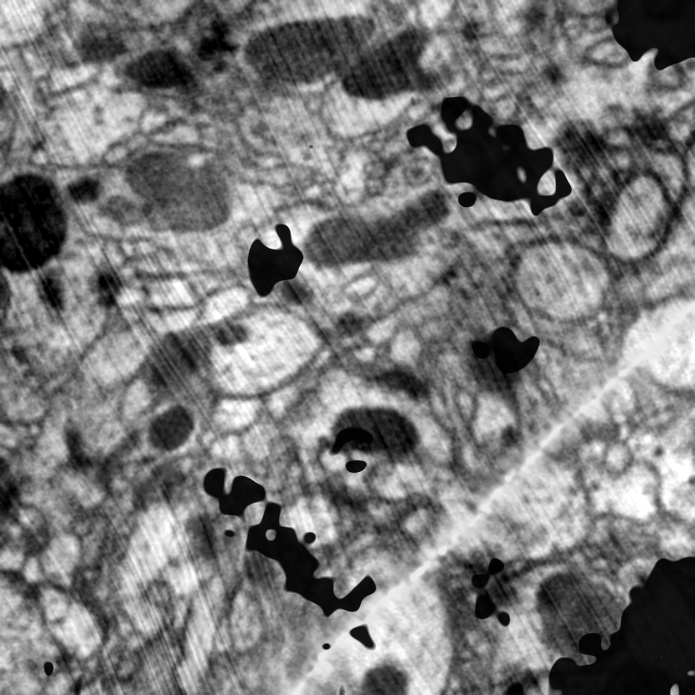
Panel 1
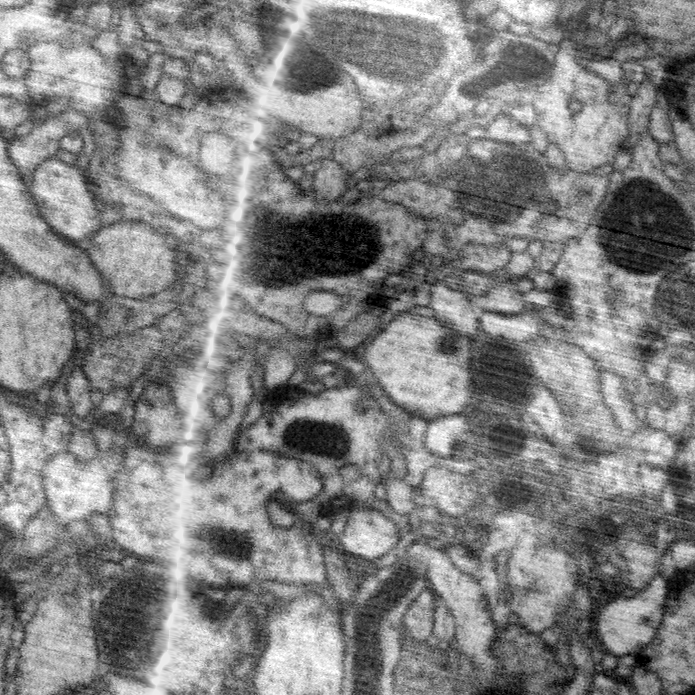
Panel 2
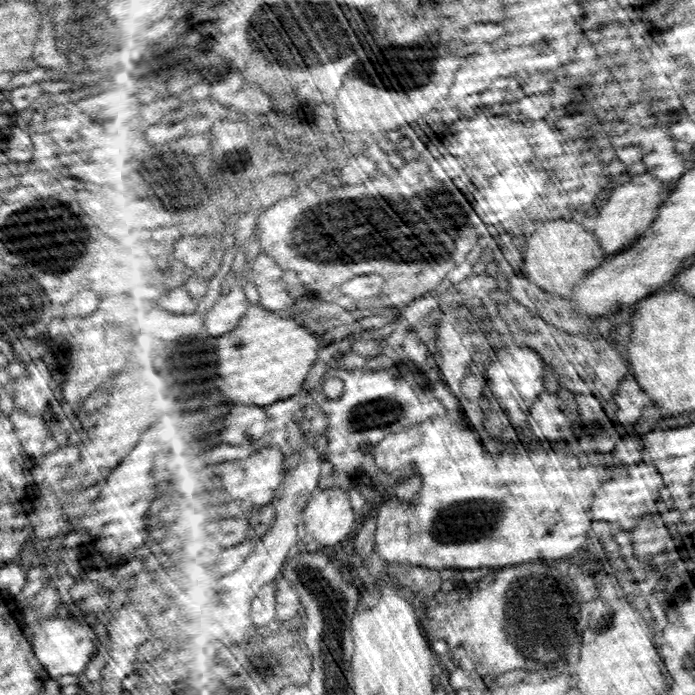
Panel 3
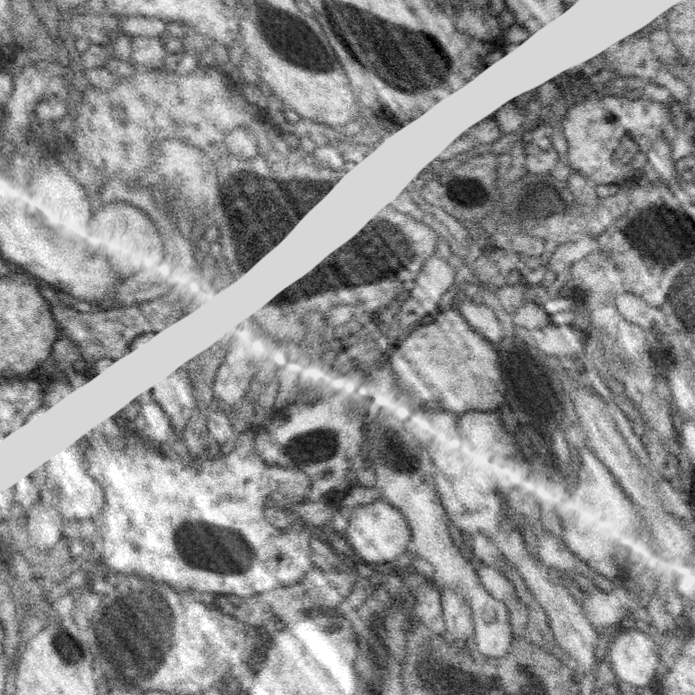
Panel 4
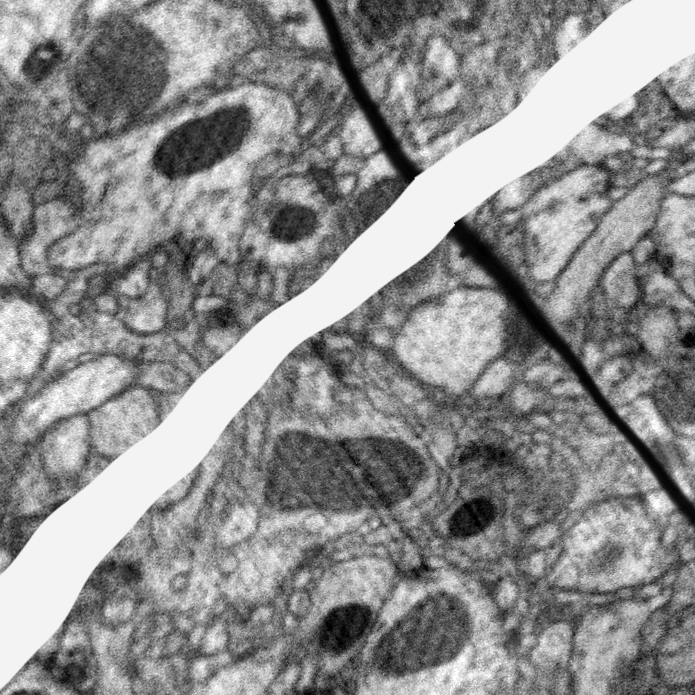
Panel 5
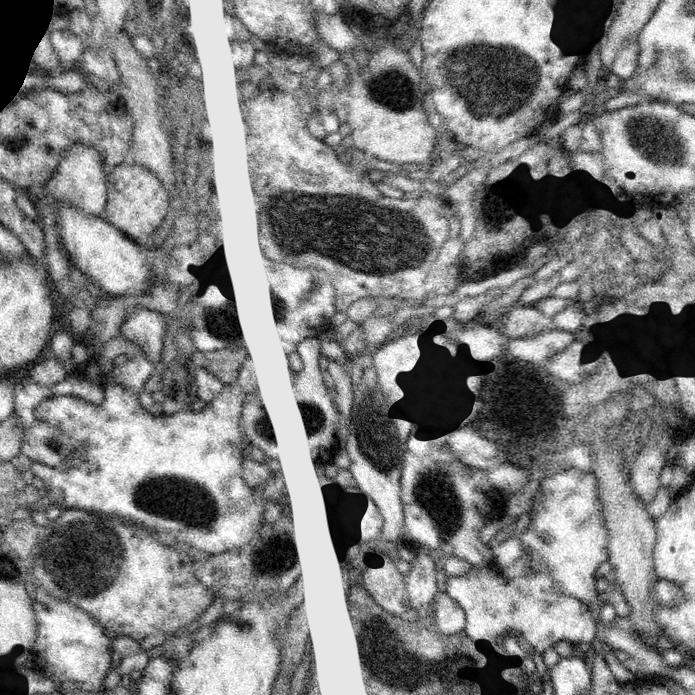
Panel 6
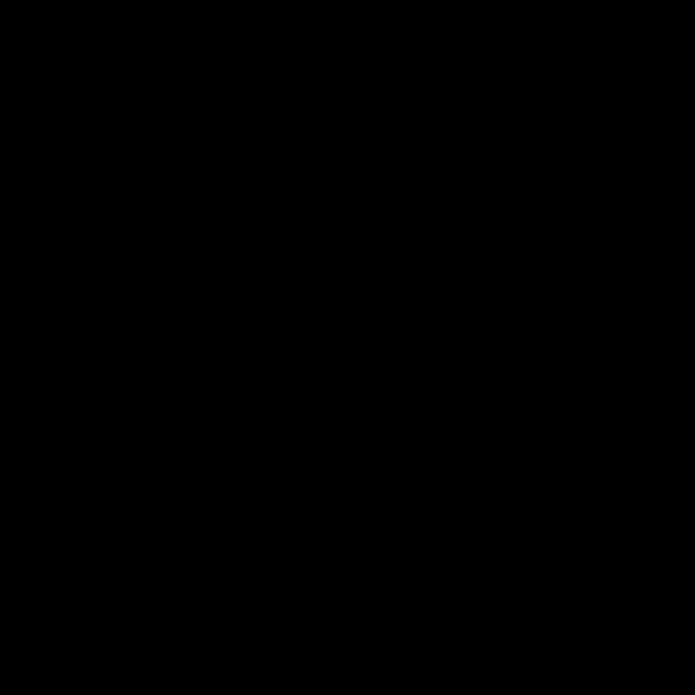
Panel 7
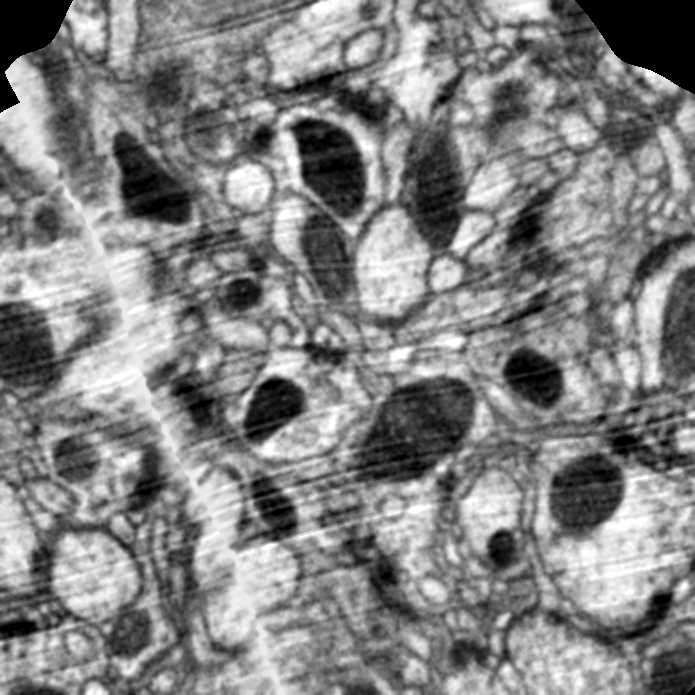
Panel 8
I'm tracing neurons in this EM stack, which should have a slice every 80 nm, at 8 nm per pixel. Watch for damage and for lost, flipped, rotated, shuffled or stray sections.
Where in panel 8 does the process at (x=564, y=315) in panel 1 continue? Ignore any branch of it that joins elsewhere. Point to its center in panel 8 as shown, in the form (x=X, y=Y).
(x=268, y=572)

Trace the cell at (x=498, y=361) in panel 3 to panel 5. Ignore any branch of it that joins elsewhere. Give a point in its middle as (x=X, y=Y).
(x=146, y=312)

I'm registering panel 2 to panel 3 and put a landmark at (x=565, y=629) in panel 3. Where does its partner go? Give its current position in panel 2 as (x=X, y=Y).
(x=115, y=626)

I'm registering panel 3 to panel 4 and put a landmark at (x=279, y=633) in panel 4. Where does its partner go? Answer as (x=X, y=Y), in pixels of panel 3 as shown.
(x=406, y=611)

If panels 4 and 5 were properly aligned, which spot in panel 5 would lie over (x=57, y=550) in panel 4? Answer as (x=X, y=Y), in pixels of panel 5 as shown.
(x=29, y=171)

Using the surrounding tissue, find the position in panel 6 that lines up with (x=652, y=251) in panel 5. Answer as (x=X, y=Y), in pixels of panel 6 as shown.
(x=670, y=499)

